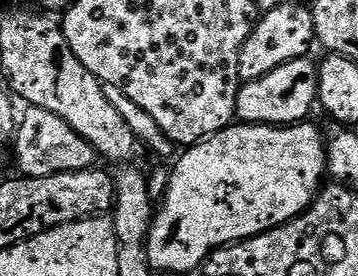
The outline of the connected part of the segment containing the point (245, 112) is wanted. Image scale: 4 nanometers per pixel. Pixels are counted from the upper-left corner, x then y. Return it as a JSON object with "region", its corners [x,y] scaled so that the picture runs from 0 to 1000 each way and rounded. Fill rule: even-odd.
{"region":[[[866,203],[785,228],[751,272],[670,304],[662,341],[659,428],[682,453],[774,453],[799,460],[860,435],[891,348],[891,243]]]}

